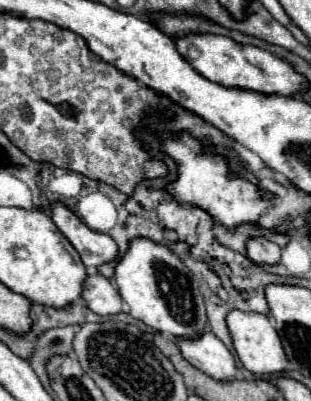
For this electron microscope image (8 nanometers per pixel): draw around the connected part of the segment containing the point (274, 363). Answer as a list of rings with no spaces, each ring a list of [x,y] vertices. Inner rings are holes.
[[[231,311],[227,315],[227,325],[229,325],[229,331],[231,331],[231,339],[233,339],[237,357],[247,371],[251,371],[253,375],[259,375],[259,377],[261,375],[277,375],[277,373],[287,371],[285,349],[281,345],[281,339],[279,339],[275,327],[271,325],[271,321],[265,315]]]

